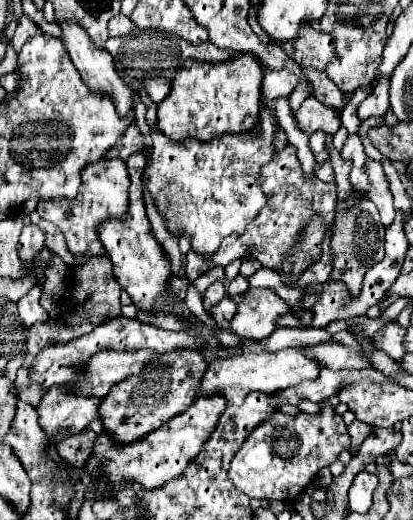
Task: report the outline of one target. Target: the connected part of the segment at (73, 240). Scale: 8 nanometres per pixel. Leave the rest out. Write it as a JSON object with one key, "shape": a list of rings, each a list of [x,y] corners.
{"shape":[[[99,159],[93,165],[87,165],[83,169],[83,183],[77,193],[77,197],[68,199],[65,197],[42,198],[37,207],[37,213],[41,219],[47,219],[59,227],[59,231],[65,235],[69,253],[75,257],[71,267],[83,265],[91,257],[107,255],[101,241],[99,241],[99,225],[107,219],[125,219],[127,207],[129,207],[129,175],[127,165],[121,159]]]}

